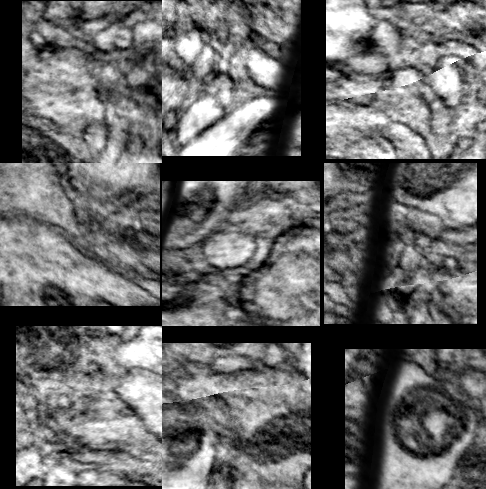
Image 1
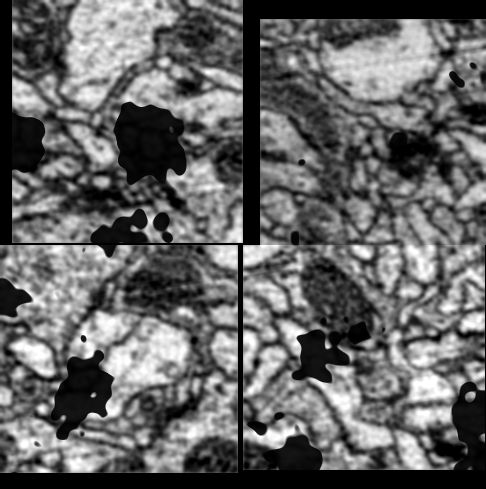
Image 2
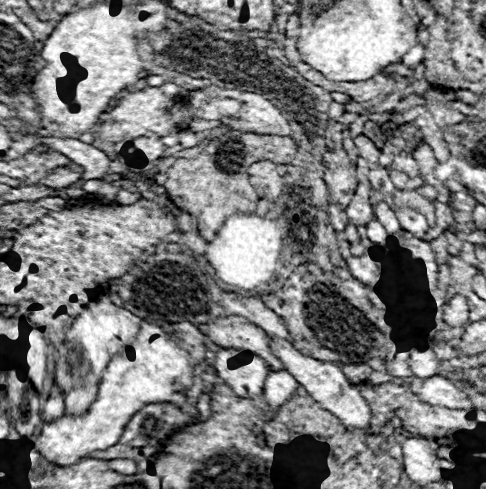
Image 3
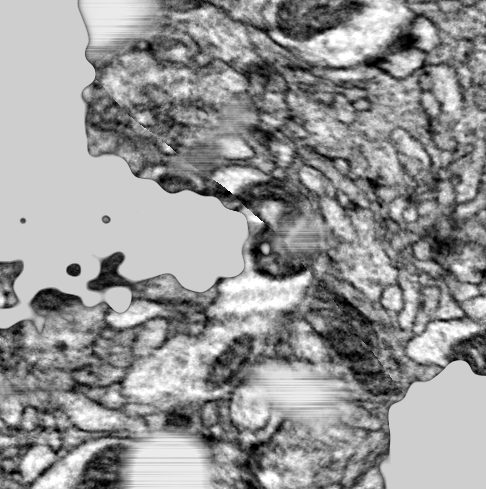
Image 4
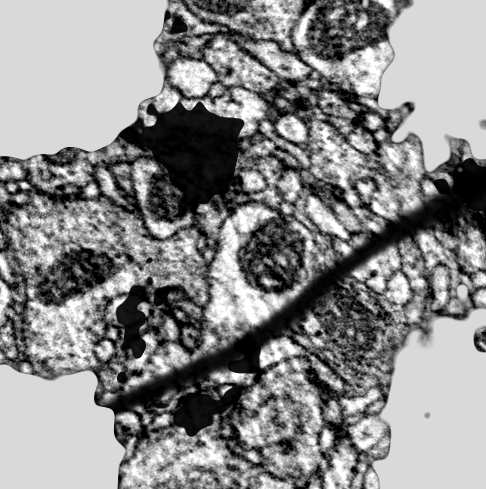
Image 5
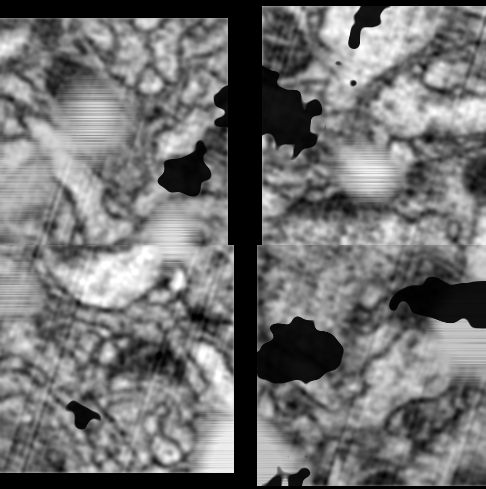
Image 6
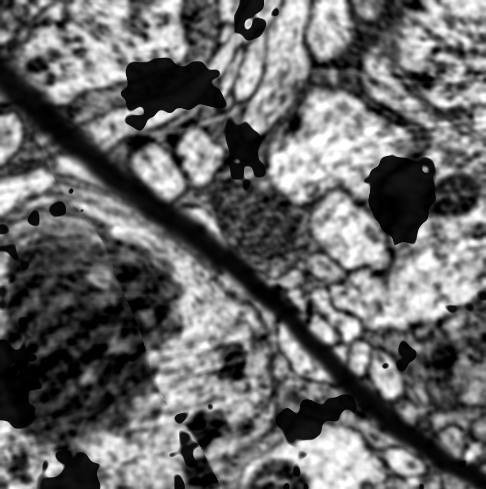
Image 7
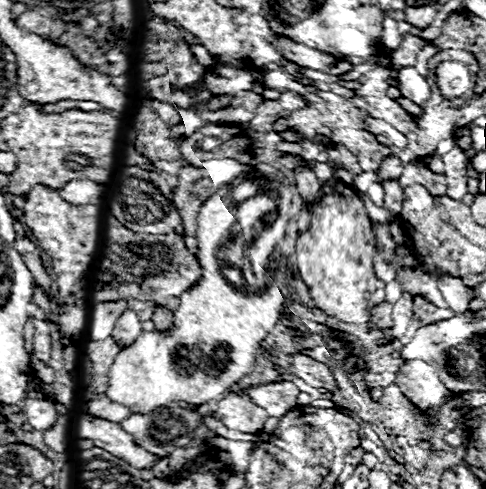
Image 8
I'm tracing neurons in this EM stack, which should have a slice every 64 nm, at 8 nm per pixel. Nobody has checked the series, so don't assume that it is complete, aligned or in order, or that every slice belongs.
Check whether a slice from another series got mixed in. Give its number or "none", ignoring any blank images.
7

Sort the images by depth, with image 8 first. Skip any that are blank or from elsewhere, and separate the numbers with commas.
8, 1, 4, 5, 6, 2, 3

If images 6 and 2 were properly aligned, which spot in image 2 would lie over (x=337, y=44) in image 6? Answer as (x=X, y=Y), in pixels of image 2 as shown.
(x=86, y=36)

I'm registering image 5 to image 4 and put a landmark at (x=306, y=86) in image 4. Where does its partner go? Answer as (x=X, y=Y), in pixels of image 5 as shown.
(x=331, y=110)

